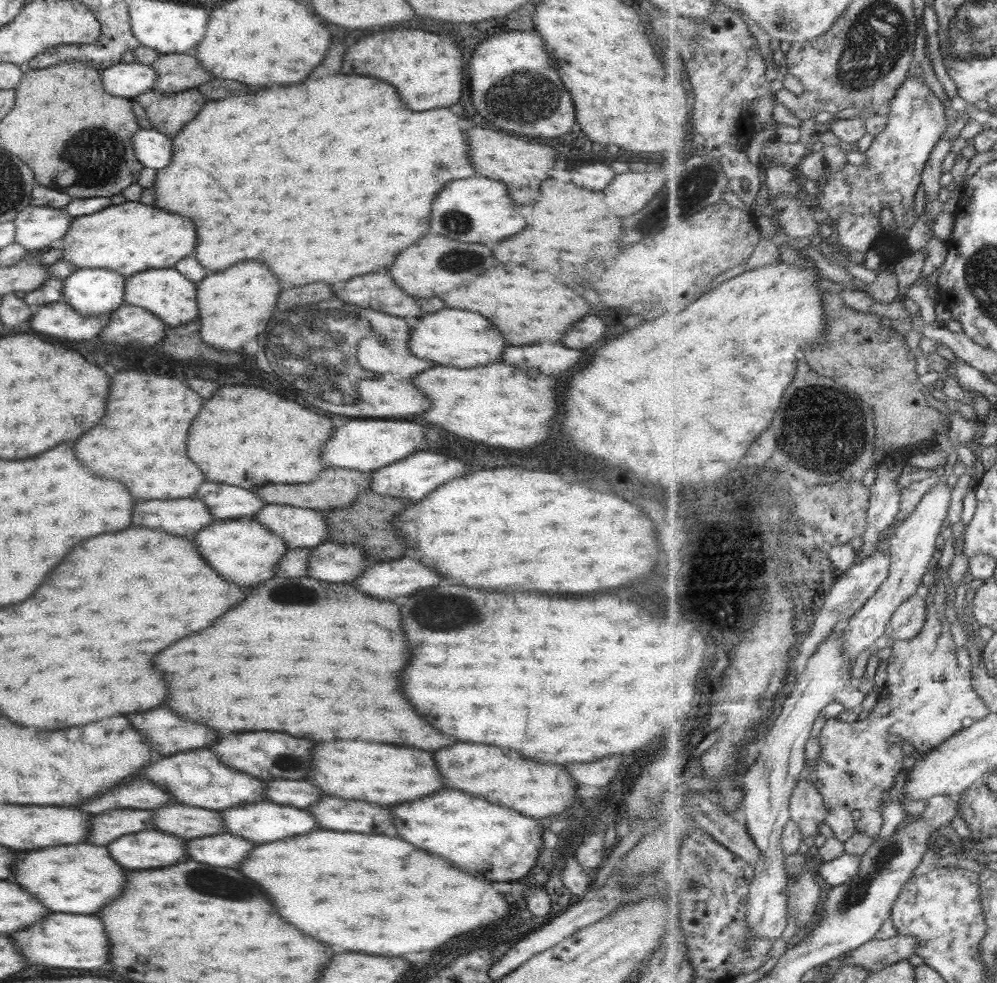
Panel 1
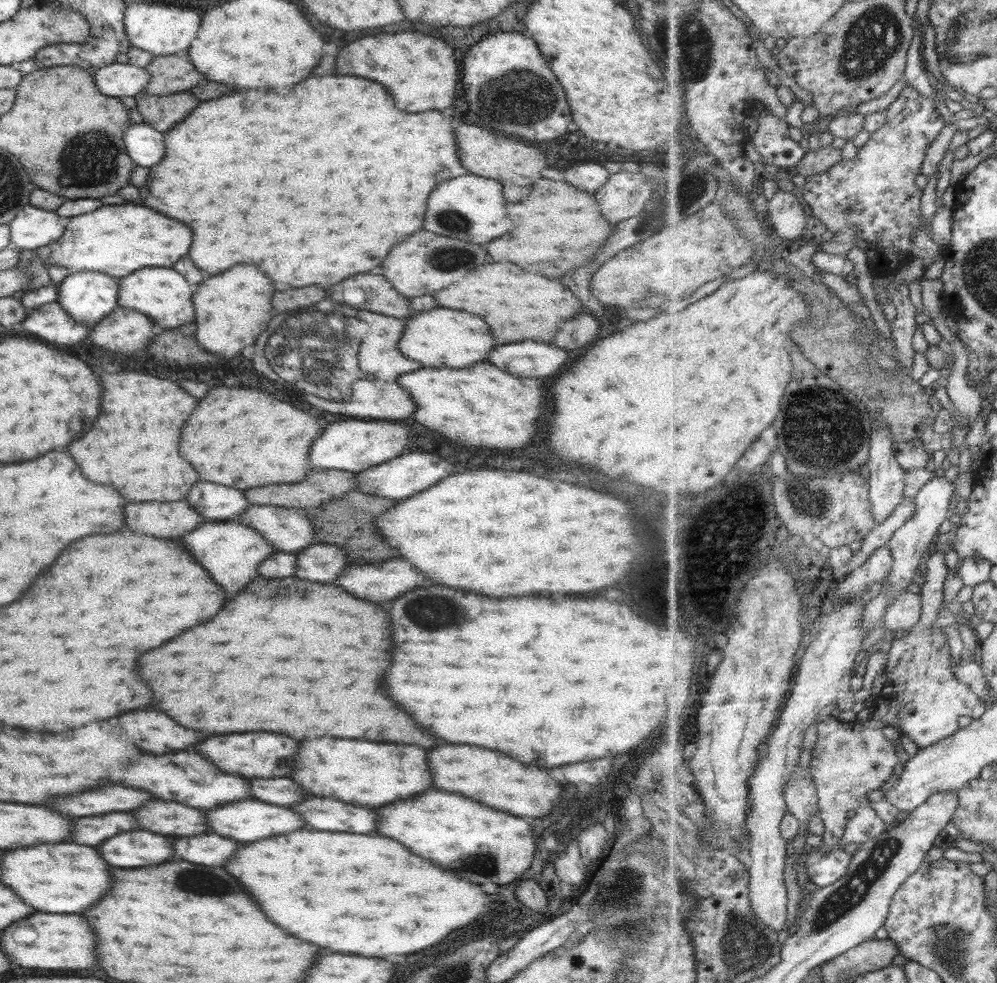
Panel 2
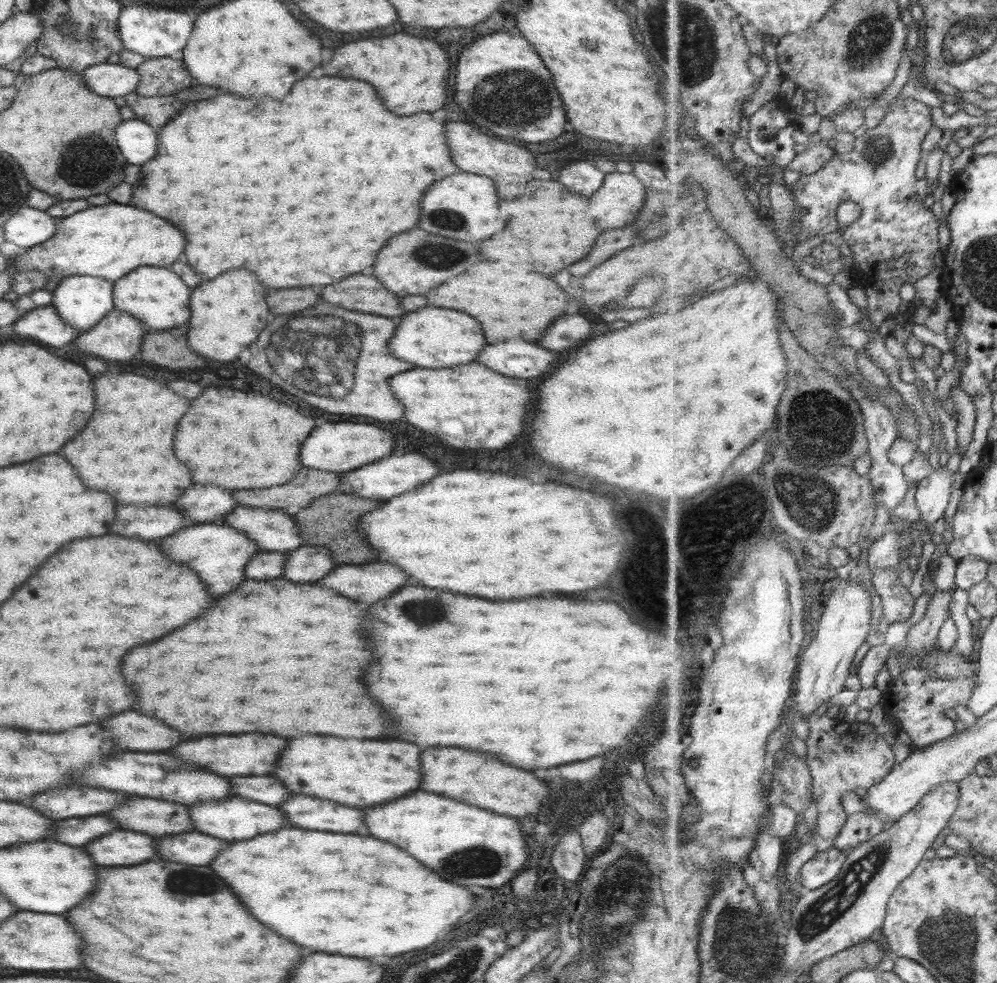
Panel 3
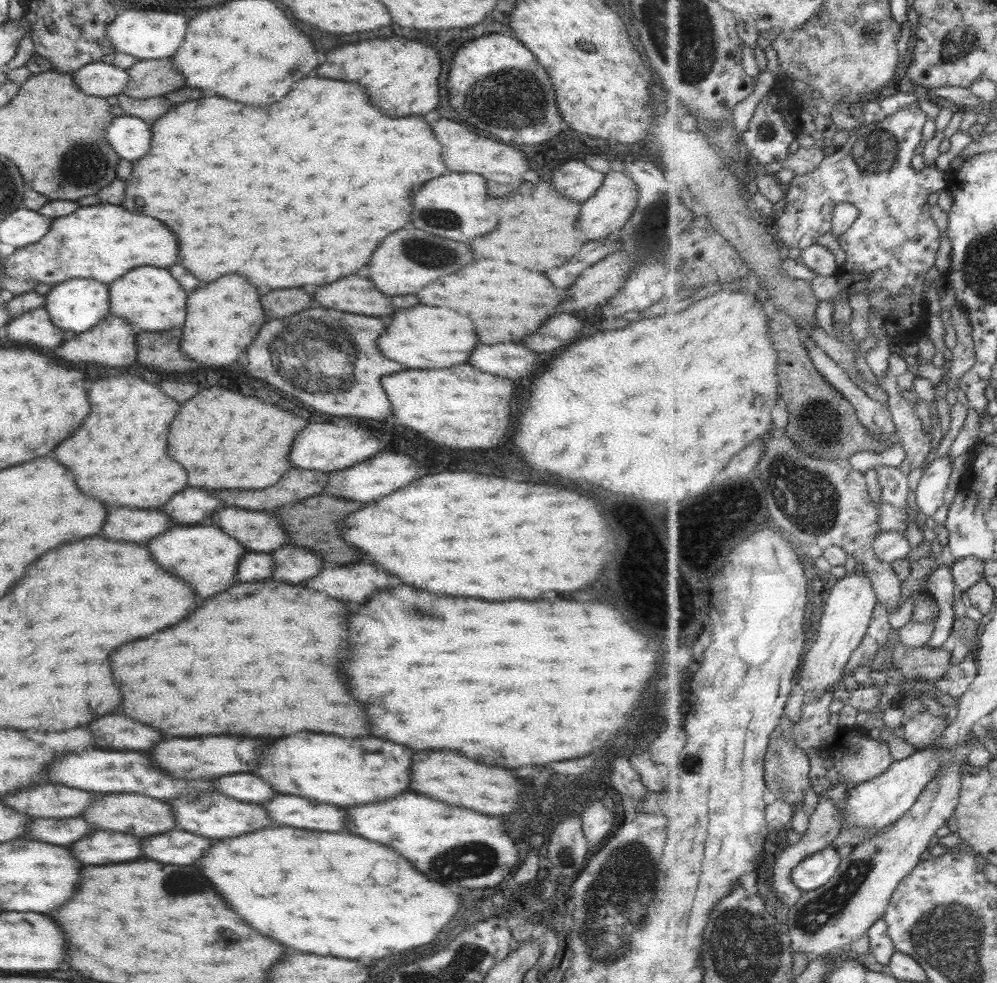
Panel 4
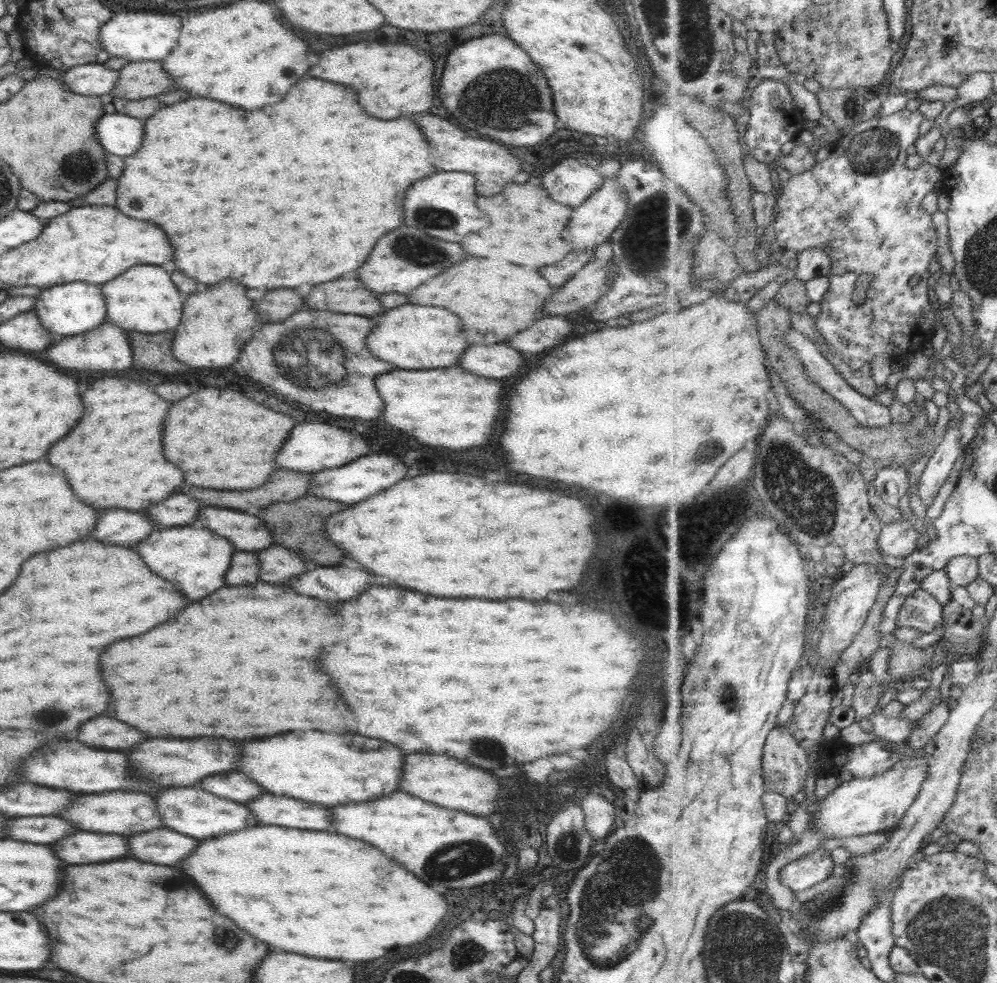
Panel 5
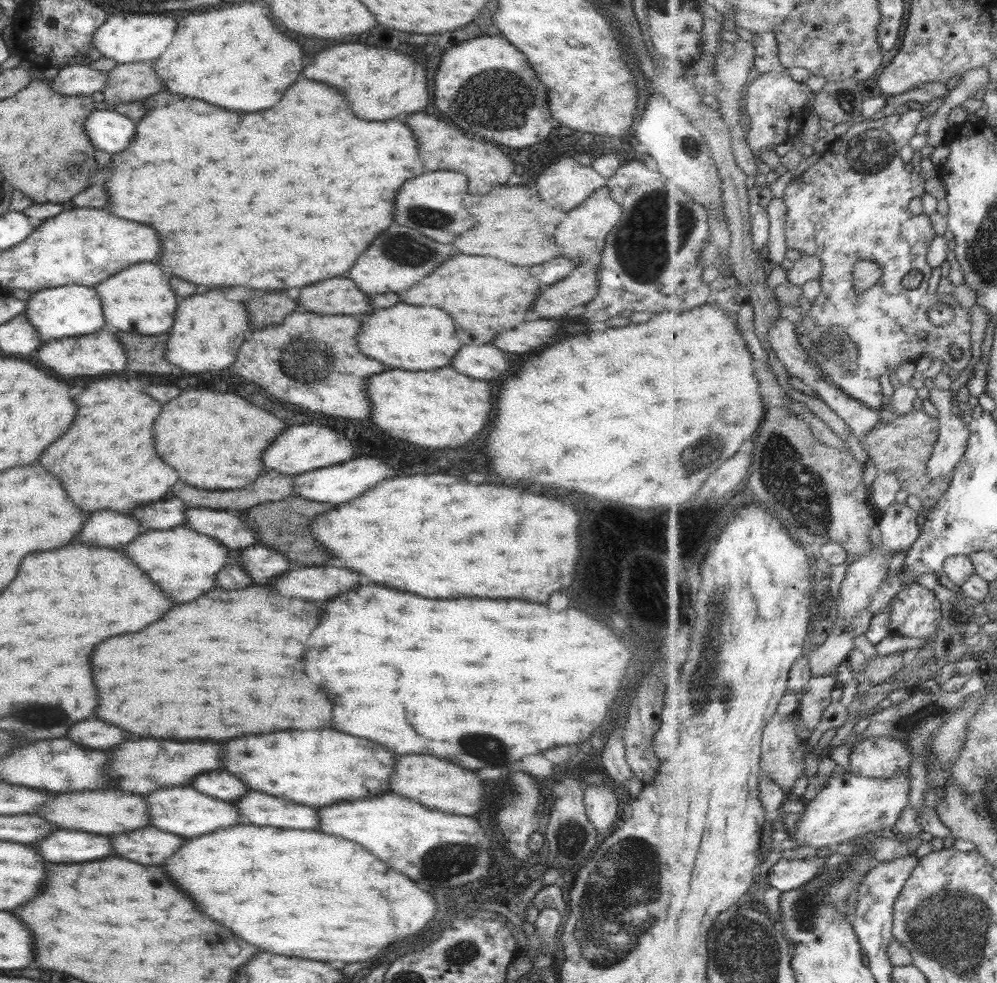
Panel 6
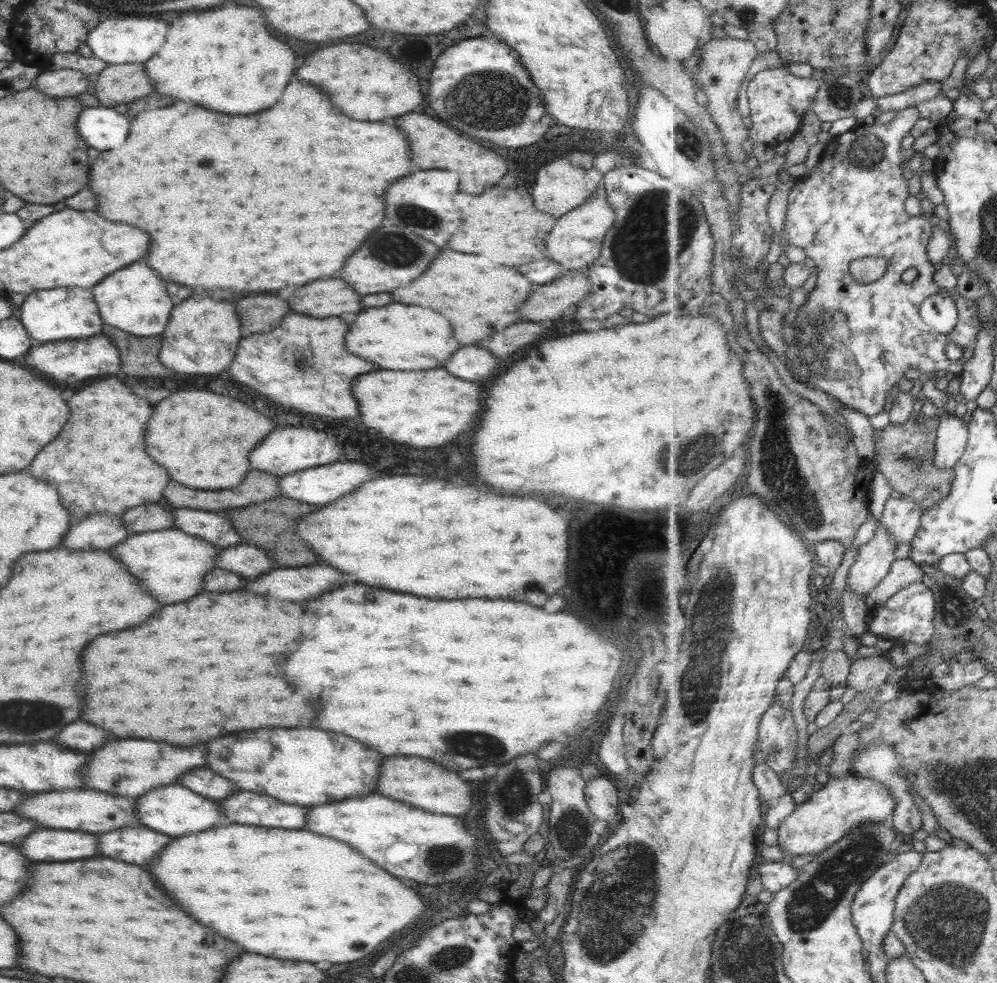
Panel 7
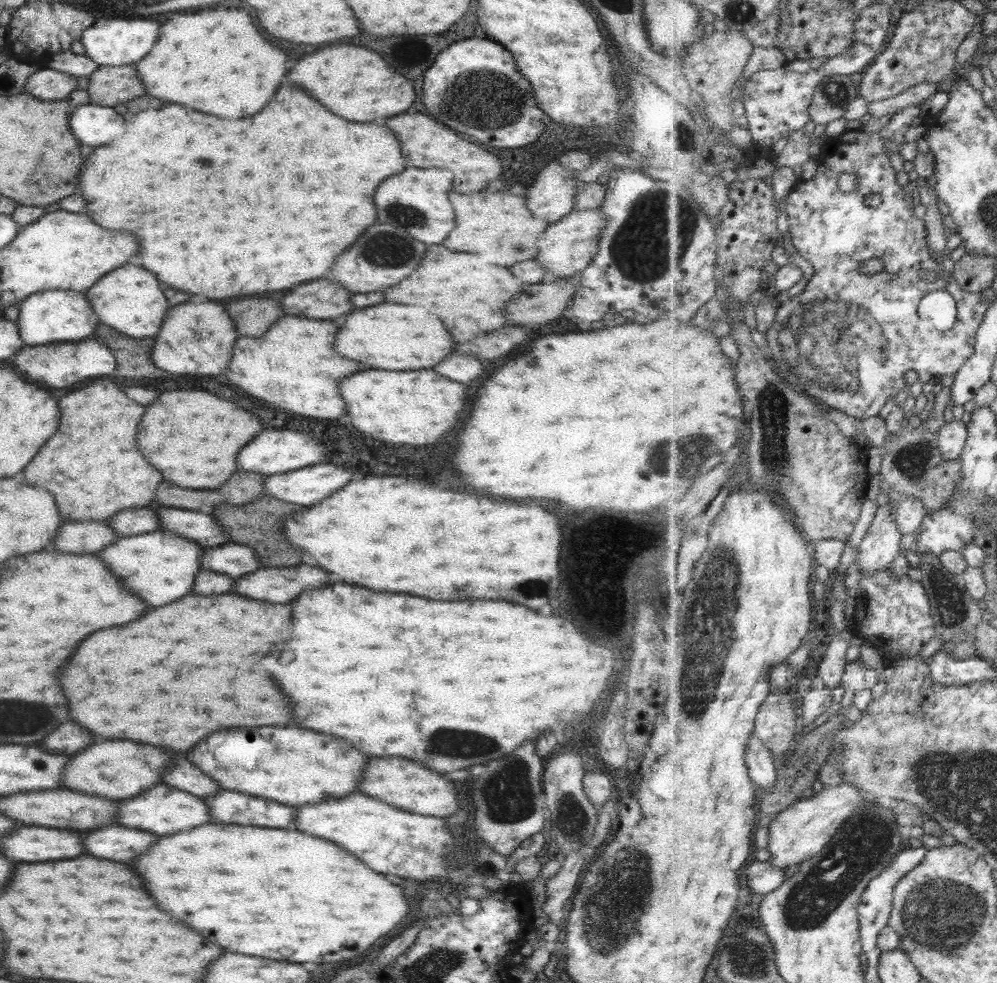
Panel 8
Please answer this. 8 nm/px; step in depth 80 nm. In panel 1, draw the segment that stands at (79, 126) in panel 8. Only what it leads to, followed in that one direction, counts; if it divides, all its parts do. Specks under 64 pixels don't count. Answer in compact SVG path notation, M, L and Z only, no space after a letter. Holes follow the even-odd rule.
M139 128L130 138L135 160L145 168L159 170L169 164L171 158L170 139L153 128Z

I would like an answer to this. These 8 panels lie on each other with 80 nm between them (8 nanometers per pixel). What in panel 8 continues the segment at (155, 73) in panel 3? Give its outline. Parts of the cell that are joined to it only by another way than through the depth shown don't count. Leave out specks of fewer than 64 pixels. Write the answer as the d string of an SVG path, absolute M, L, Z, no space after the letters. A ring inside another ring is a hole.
M133 66L97 67L87 77L89 103L113 108L144 94Z

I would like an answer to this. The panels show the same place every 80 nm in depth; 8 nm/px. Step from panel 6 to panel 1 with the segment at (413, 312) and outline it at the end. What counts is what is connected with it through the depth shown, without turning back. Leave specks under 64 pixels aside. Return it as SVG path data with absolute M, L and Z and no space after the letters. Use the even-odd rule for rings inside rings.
M437 310L435 314L423 314L411 328L408 351L415 358L429 360L434 365L455 366L455 368L473 368L493 362L503 352L503 338L499 332L479 314L467 310Z

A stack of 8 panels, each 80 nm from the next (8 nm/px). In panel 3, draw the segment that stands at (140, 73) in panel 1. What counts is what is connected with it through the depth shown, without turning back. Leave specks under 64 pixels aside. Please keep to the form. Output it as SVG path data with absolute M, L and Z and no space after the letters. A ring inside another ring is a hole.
M100 63L87 66L79 73L84 85L93 94L110 99L131 93L138 81L134 69L119 64Z

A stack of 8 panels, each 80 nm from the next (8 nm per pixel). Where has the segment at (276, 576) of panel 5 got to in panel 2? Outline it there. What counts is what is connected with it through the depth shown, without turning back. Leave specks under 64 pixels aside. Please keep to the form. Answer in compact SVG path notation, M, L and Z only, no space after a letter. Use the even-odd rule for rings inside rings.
M313 543L294 553L293 576L316 583L329 583L349 564L344 550L331 543Z

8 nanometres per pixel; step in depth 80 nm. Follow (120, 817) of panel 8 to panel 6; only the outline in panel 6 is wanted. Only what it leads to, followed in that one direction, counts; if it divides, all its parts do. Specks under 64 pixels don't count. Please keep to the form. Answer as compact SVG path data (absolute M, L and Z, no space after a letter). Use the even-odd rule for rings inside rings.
M191 786L163 787L143 797L147 805L149 824L155 826L157 830L171 832L175 836L185 836L185 838L199 836L199 834L213 832L217 828L239 825L241 820L232 803L201 794Z

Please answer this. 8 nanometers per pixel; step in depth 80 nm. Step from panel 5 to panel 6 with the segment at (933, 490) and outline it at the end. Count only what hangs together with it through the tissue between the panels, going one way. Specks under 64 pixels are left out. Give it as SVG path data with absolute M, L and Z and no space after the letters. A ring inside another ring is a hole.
M925 378L923 387L929 389L929 401L940 412L940 436L931 456L927 472L933 484L935 478L953 476L957 464L966 453L970 438L968 426L965 426L959 414L951 412L951 397L954 392L950 389L941 390L933 383L933 378Z

